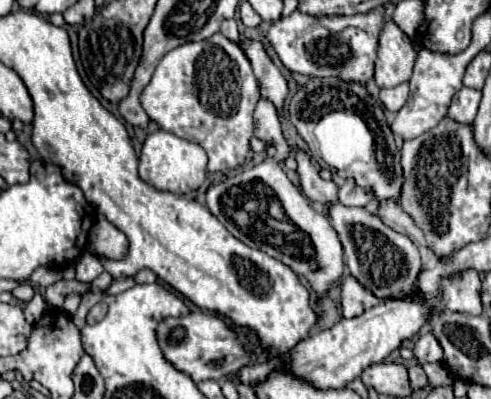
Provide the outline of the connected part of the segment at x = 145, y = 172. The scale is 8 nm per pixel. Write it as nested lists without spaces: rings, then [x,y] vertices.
[[[154,131],[142,143],[142,153],[138,161],[138,177],[158,191],[168,191],[174,195],[186,195],[196,191],[206,179],[206,151],[192,141],[180,139],[168,131]]]

